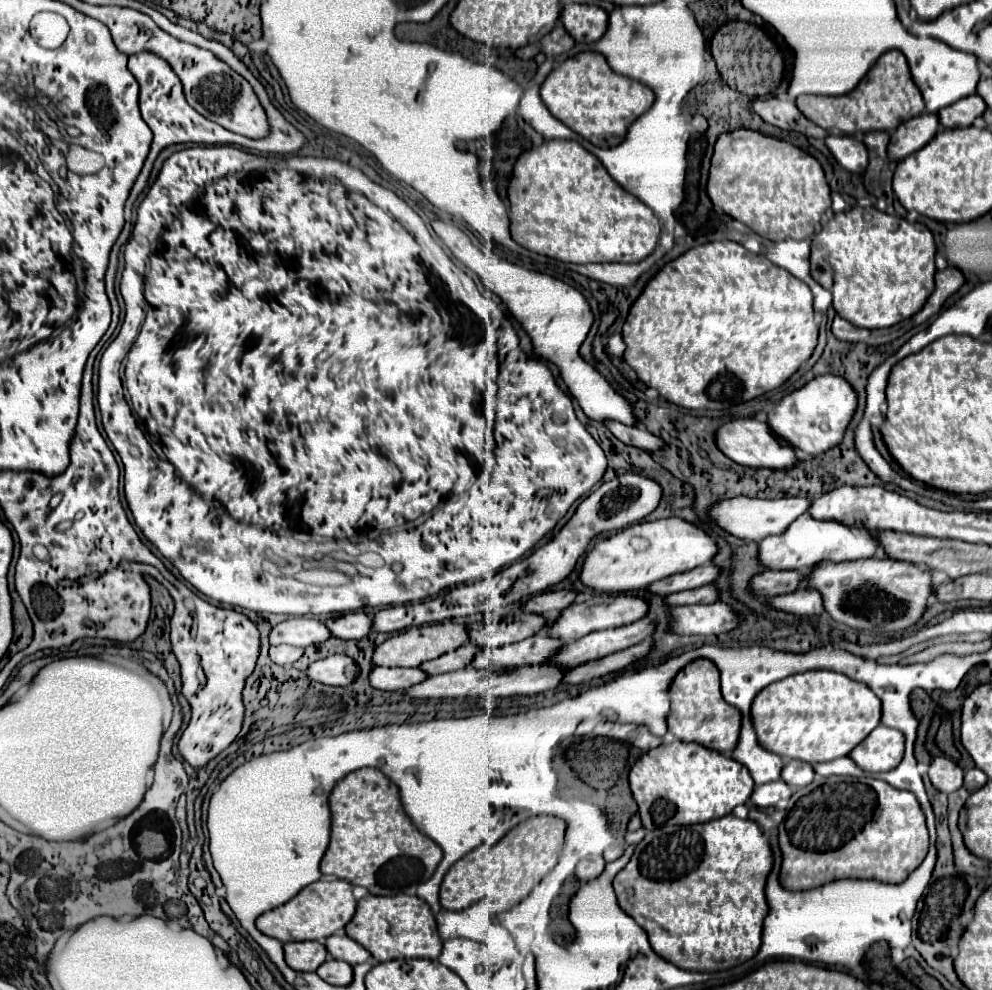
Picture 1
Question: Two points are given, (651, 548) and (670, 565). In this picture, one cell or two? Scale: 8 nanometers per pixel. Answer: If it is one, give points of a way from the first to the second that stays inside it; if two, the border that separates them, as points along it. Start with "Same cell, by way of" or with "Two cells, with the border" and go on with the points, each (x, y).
Same cell, by way of (660, 556)

